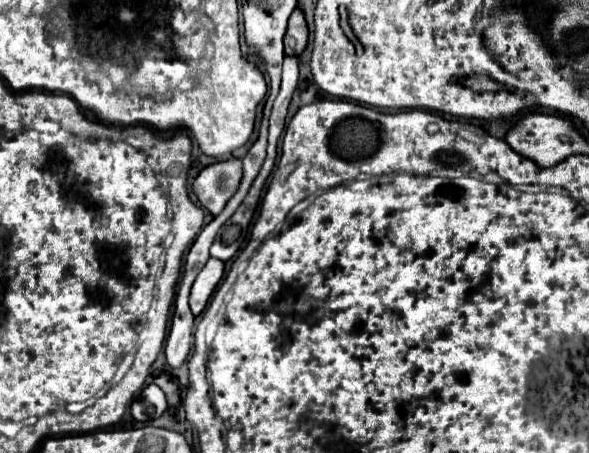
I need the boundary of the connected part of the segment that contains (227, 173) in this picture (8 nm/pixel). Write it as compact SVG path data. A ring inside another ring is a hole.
M221 161L205 167L197 179L193 181L193 193L197 195L199 203L211 211L213 215L219 215L223 209L223 203L227 203L227 197L235 193L241 179L241 161Z

